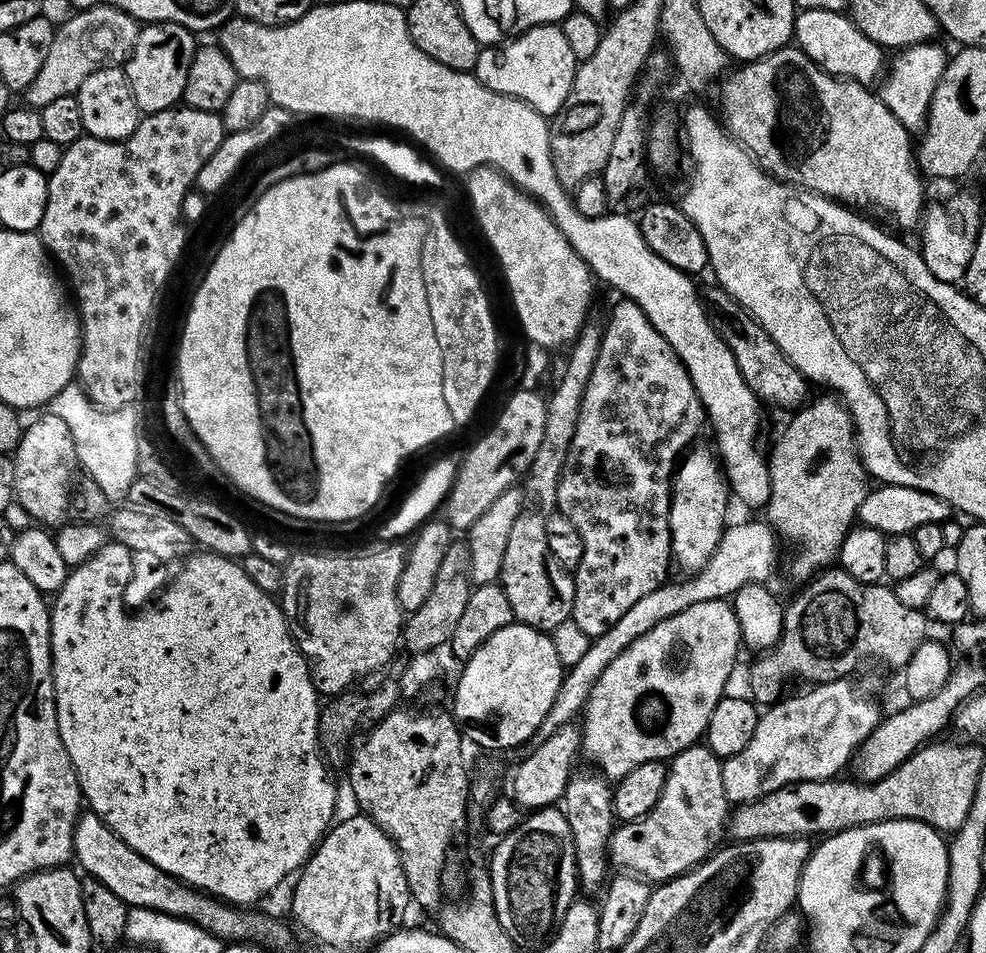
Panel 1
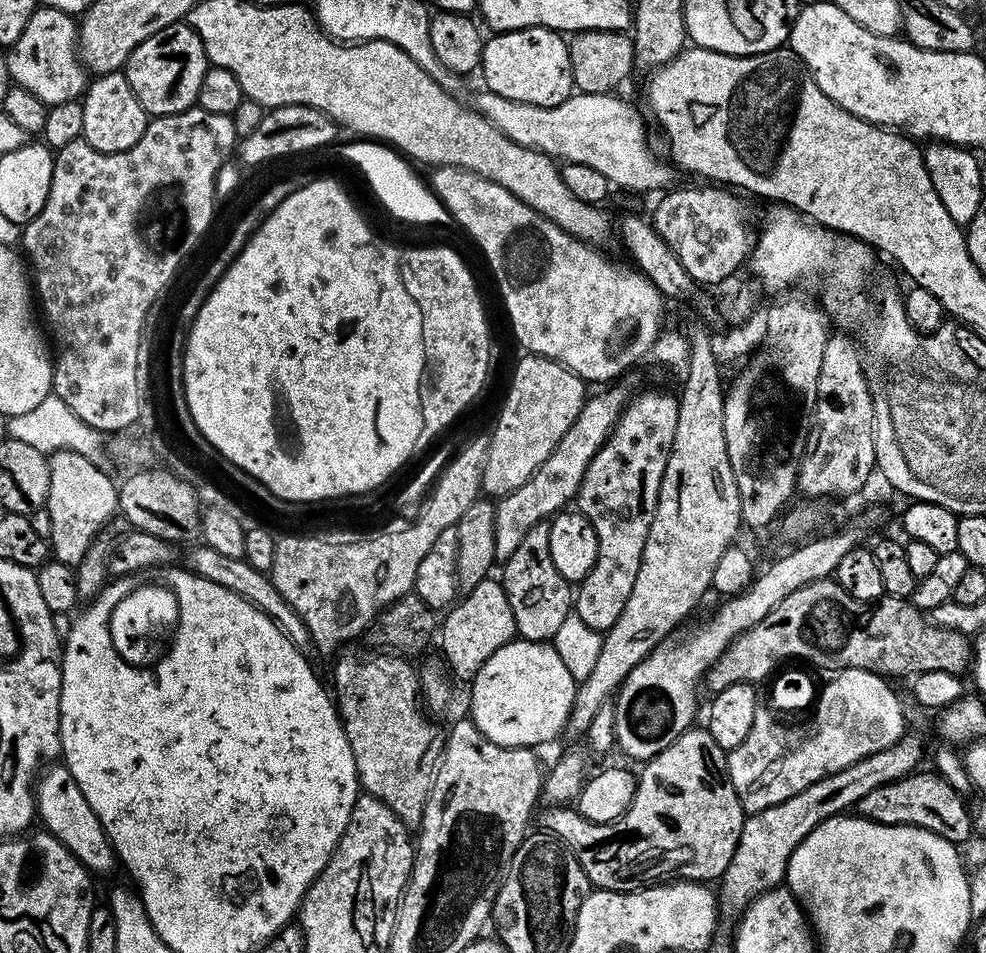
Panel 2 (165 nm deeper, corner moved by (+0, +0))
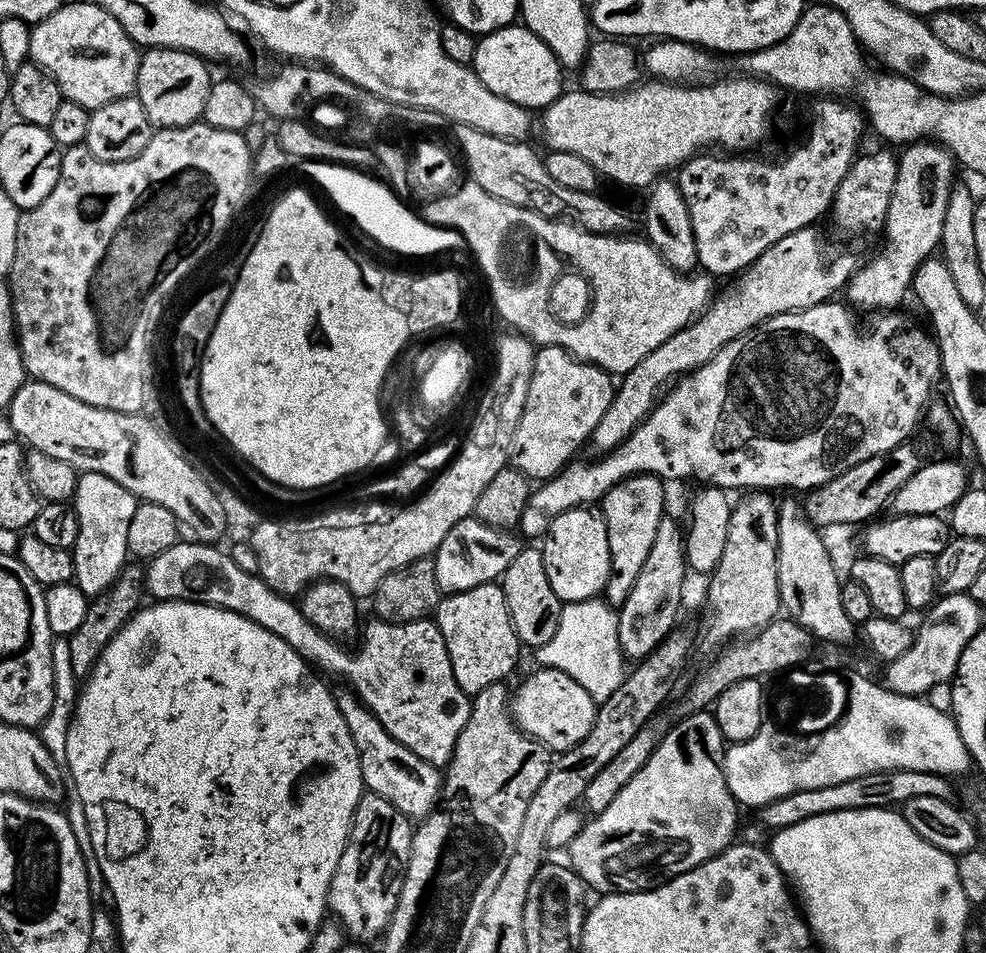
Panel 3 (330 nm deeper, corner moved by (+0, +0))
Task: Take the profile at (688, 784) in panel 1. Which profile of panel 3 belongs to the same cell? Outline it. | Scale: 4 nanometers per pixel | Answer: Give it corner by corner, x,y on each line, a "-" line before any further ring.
711,711
688,712
685,717
685,720
677,724
675,721
674,726
669,727
654,754
650,754
642,770
638,770
638,774
618,790
614,802
610,802
606,810
595,813
592,821
589,824
587,821
580,833
568,843
566,855
571,867
596,894
647,892
649,888
713,860
733,843
738,805
726,786
724,735

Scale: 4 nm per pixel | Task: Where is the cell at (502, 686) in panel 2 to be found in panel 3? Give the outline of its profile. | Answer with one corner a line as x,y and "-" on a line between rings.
543,666
537,669
533,676
521,682
517,692
515,689
510,700
512,718
520,731
539,740
553,753
563,754
590,734
596,722
598,704
585,688
570,678
570,674

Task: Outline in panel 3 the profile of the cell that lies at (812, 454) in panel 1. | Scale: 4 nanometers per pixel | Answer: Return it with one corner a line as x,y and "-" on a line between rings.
913,142
898,156
898,178
894,194
890,194
890,210
884,219
884,245
873,260
857,267
846,285
847,303
872,310
892,310
909,291
917,268
940,248
942,222
946,222
946,206
954,187
957,161
939,142

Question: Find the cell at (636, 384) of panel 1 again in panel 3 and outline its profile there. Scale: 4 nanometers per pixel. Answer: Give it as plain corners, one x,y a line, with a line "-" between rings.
633,474
625,477
614,485
602,499
602,511
606,522
606,538
610,538
610,578
606,582
602,593
603,599
613,606
626,602
638,573
650,554
650,546
654,546
654,534
658,534
660,521
665,519
664,512
664,487
665,481
661,477
651,474

